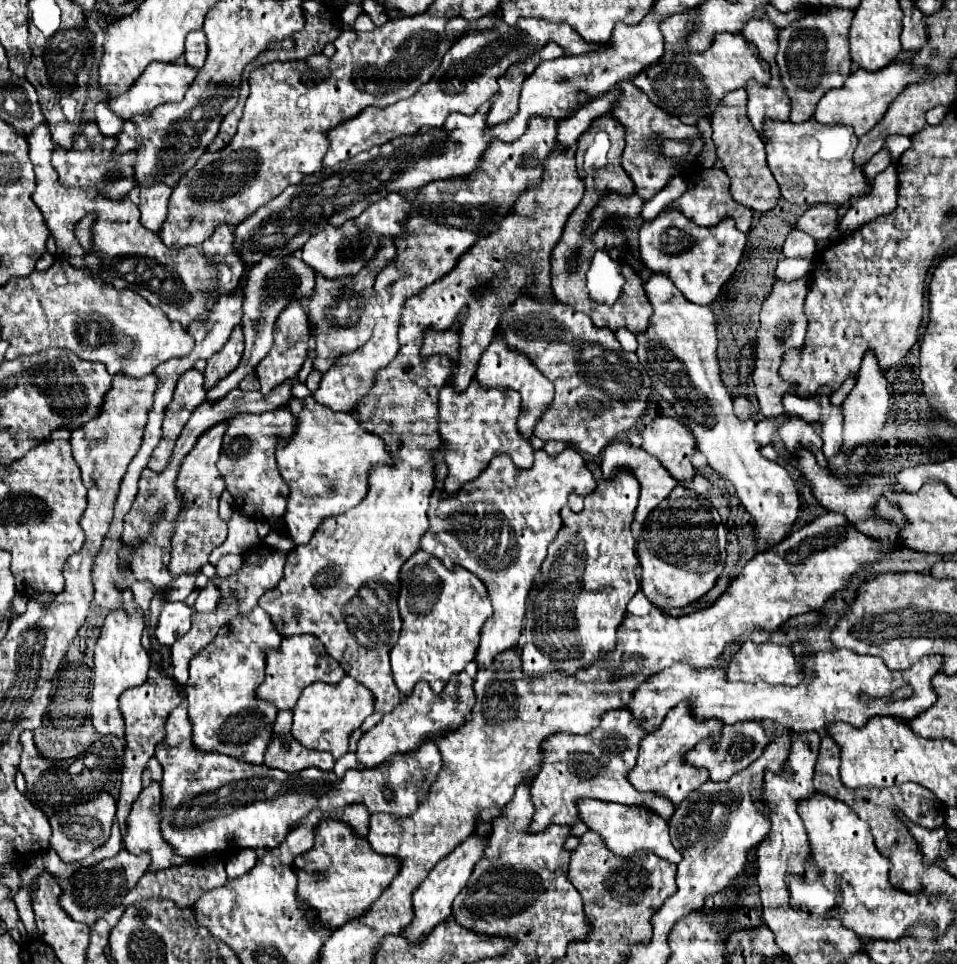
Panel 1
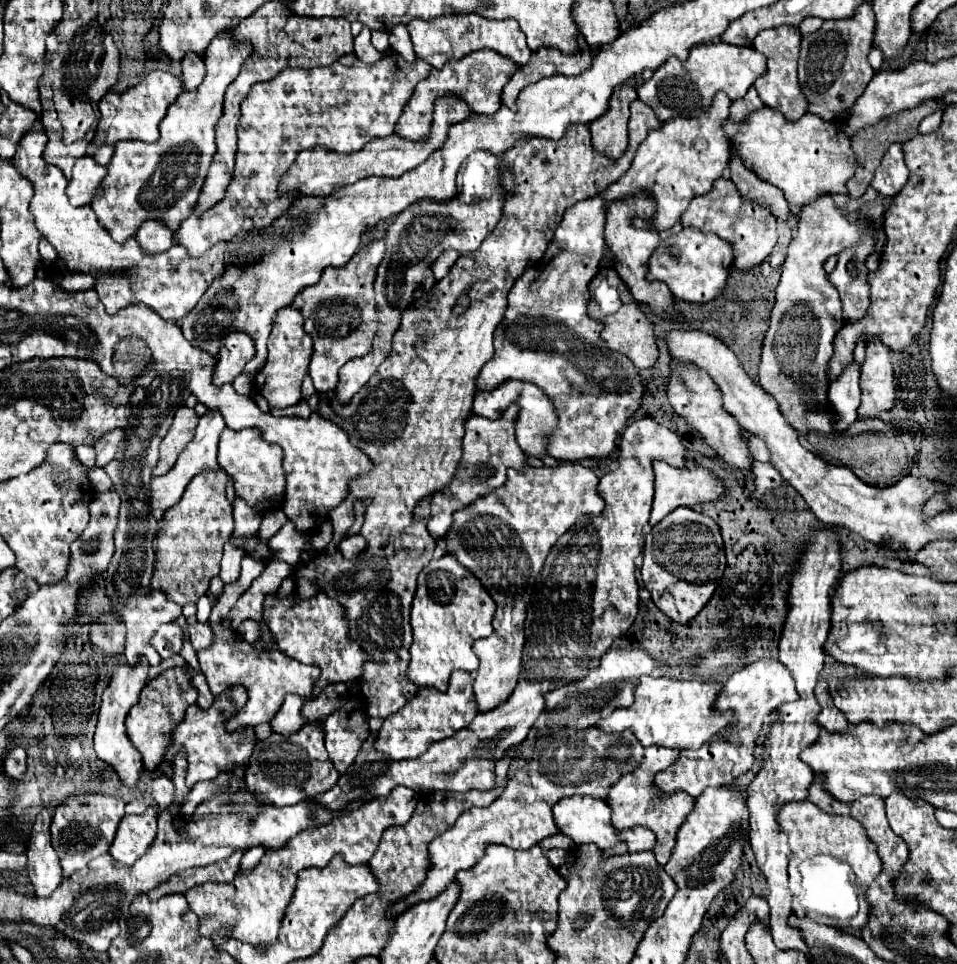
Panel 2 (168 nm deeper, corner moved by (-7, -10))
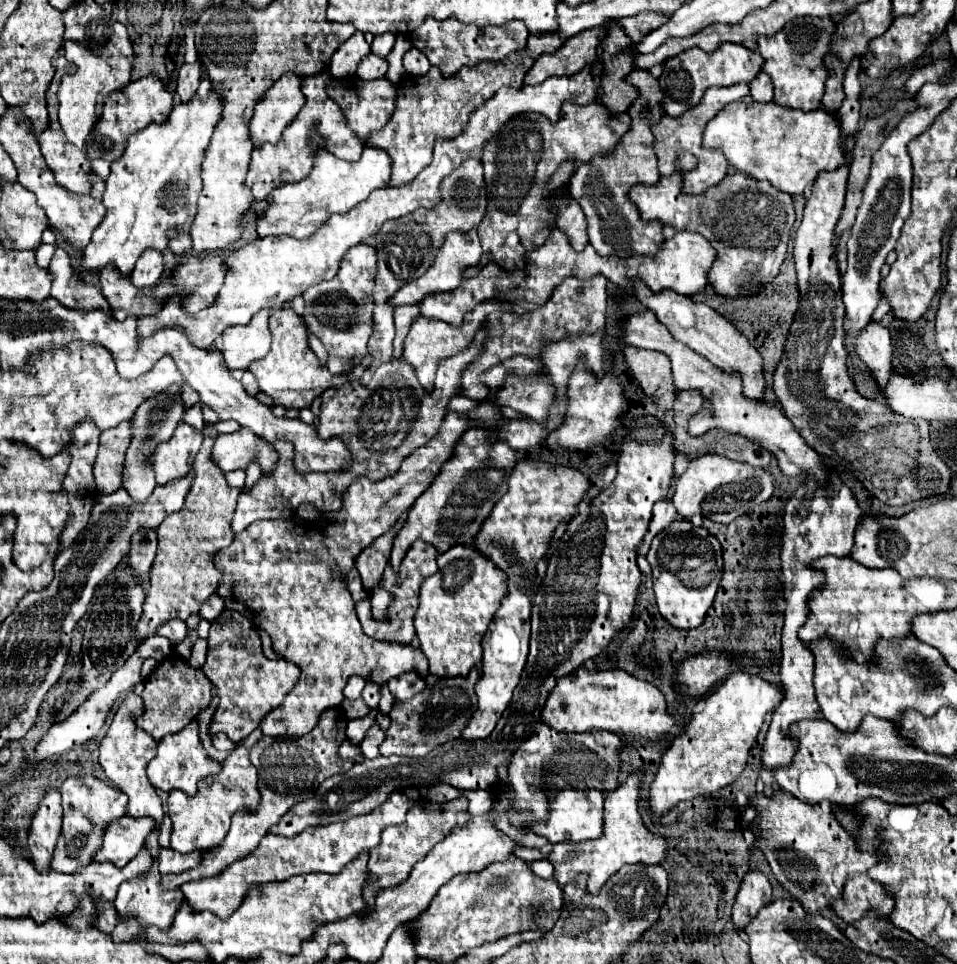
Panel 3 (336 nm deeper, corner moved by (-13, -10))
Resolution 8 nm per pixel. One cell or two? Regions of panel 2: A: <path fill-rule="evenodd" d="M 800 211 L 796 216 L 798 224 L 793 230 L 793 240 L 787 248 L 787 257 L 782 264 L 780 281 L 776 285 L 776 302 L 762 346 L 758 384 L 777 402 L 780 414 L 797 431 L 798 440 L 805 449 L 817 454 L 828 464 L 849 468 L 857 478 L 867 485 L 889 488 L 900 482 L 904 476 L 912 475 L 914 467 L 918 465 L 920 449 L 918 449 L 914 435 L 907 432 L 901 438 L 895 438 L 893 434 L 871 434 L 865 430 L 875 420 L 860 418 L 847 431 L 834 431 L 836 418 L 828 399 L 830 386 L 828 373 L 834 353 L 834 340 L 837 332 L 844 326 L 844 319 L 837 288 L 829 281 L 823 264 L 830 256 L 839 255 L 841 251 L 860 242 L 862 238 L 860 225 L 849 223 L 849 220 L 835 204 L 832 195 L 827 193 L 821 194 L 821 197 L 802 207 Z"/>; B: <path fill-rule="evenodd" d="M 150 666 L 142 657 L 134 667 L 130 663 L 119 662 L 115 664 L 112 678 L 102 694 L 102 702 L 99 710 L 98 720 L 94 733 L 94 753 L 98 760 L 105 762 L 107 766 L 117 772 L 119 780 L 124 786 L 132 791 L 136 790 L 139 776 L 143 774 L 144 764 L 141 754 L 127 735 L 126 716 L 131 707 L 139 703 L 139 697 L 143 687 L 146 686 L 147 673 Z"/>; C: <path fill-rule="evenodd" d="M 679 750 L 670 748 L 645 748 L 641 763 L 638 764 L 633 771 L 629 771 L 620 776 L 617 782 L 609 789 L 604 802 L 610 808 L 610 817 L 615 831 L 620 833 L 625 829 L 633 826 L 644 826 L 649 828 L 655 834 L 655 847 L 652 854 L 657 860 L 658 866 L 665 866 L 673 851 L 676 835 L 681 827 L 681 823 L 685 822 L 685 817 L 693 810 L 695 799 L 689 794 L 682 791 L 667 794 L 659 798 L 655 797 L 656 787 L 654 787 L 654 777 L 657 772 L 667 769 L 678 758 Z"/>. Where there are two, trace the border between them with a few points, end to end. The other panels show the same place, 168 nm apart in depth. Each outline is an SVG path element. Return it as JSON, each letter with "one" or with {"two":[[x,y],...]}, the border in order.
{"A":"one","B":"one","C":"one"}

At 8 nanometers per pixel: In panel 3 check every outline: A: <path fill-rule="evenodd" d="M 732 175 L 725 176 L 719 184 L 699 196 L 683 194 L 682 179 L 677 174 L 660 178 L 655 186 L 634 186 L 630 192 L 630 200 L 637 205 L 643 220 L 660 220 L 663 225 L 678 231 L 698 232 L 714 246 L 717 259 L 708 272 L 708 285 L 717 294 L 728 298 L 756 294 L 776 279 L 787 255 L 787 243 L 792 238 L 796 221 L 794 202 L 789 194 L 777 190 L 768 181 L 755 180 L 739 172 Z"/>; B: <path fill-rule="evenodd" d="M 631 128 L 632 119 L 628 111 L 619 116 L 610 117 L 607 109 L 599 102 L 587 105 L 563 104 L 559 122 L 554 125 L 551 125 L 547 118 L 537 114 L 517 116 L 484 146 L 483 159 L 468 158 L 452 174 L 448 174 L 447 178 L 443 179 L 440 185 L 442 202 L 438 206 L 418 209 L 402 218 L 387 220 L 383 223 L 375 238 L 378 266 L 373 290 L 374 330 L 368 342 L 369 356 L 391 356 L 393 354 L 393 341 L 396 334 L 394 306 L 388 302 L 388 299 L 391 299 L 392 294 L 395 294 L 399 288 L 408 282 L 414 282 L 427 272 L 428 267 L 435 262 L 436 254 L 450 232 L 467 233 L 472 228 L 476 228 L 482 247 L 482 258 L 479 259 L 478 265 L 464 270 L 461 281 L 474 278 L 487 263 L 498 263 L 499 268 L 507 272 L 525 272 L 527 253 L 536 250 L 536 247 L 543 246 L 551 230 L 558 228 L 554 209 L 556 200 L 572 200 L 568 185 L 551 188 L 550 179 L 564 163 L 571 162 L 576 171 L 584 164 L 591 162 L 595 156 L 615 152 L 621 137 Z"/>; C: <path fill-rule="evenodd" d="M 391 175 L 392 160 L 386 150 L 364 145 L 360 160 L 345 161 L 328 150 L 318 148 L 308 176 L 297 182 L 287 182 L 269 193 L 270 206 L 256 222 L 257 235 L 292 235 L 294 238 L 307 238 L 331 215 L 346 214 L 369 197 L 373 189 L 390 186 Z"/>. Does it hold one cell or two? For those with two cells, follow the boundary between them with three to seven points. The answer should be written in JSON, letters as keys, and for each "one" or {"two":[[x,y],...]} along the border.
{"A":"one","B":{"two":[[481,159],[487,203],[484,216],[477,228]]},"C":"one"}

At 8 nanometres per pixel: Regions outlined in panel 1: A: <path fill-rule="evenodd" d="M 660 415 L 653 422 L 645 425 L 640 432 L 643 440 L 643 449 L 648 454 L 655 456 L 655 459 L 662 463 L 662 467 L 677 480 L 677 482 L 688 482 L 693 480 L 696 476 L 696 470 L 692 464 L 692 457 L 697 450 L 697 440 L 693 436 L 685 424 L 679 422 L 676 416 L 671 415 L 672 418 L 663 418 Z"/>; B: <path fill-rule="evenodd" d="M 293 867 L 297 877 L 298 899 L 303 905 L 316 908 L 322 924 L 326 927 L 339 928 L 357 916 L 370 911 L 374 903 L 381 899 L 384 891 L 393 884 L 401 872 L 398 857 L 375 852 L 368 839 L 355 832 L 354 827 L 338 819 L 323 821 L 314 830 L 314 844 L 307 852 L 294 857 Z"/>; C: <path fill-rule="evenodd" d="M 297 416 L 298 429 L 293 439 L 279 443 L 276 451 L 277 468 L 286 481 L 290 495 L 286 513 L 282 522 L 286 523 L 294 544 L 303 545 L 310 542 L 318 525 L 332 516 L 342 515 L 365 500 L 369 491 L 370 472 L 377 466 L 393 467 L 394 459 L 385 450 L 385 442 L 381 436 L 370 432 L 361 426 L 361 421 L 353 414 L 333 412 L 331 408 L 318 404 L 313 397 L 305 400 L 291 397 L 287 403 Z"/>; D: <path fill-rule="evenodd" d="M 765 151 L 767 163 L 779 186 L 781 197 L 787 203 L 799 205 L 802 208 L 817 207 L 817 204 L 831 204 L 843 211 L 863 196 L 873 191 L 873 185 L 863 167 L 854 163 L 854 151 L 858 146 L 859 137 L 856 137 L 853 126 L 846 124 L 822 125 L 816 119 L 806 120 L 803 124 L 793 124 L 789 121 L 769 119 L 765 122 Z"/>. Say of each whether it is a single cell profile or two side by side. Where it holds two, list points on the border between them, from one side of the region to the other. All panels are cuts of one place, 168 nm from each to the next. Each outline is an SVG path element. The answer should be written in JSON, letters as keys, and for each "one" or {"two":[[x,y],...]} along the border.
{"A":"one","B":"one","C":"one","D":"one"}

